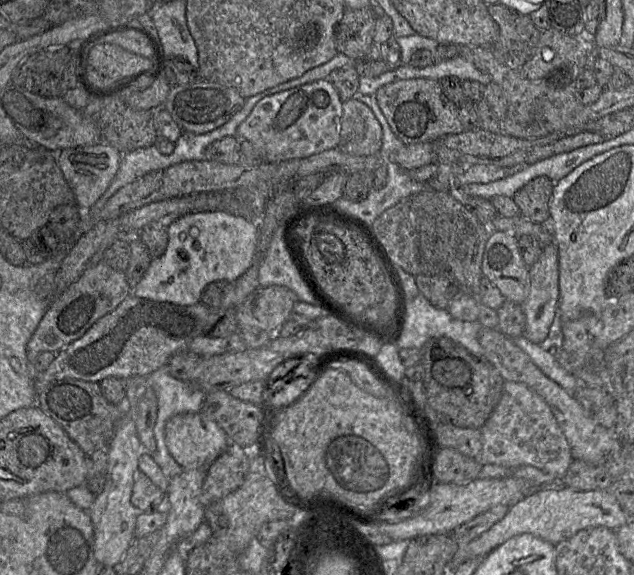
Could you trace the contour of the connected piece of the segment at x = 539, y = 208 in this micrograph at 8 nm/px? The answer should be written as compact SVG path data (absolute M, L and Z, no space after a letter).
M540 176L519 189L512 197L520 210L520 216L536 224L550 224L550 202L554 183Z

